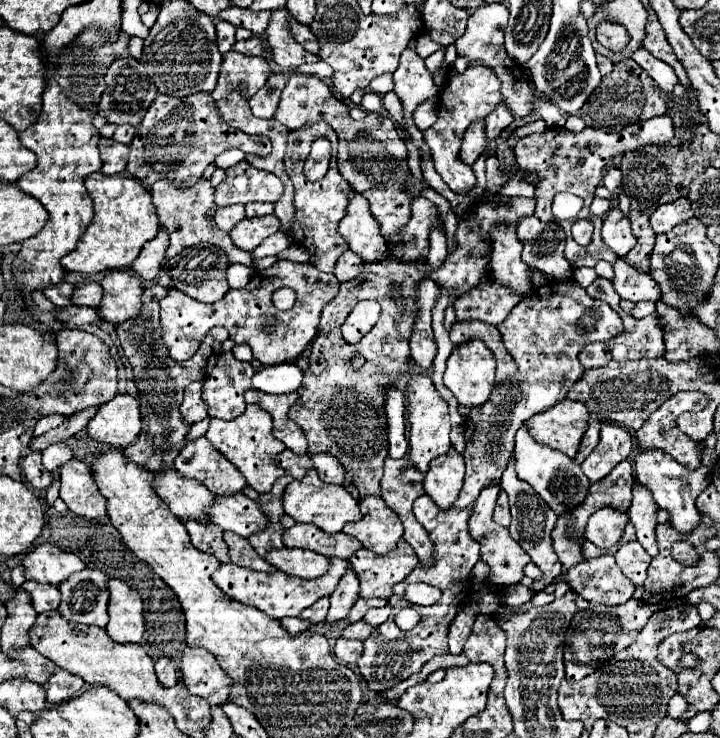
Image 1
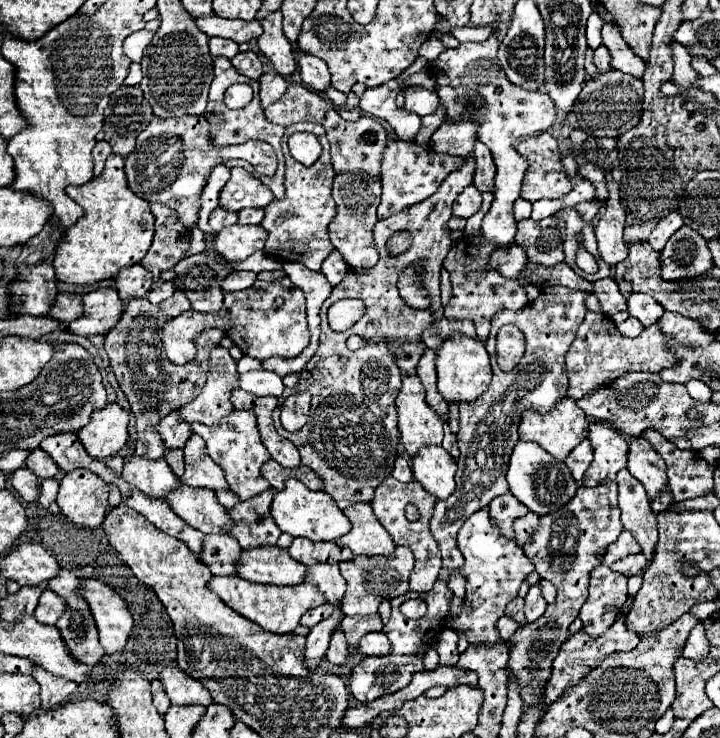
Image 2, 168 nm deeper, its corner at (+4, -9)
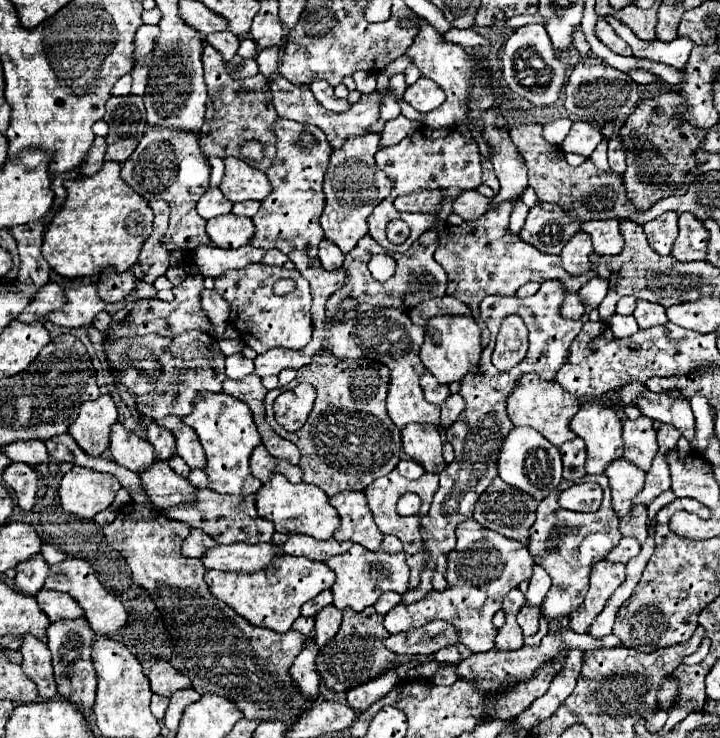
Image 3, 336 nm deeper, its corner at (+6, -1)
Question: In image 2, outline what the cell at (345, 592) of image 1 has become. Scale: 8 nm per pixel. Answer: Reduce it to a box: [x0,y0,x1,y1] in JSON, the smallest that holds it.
[306,602,344,668]

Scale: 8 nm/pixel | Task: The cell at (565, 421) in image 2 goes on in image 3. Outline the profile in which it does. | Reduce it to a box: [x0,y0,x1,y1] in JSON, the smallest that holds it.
[506,374,580,446]

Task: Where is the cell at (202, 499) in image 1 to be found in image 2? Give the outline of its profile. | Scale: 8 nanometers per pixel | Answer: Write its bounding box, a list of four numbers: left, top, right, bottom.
[122,456,182,500]

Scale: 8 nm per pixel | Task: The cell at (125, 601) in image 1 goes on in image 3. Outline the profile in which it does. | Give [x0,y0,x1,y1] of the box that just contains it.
[42,558,126,636]

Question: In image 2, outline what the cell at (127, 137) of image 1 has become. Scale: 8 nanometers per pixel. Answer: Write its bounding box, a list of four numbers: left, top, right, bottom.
[54,154,154,284]

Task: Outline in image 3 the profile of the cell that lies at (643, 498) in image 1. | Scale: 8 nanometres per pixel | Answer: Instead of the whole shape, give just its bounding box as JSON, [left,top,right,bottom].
[604,458,644,518]

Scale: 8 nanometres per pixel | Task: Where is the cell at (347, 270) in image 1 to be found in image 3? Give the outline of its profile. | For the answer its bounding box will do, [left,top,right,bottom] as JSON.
[318,240,344,270]

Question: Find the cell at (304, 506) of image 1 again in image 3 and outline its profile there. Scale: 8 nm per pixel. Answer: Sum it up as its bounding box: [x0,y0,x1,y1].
[256,474,338,540]

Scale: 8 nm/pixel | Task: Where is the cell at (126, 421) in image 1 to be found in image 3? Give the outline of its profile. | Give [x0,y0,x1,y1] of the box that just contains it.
[68,396,118,456]

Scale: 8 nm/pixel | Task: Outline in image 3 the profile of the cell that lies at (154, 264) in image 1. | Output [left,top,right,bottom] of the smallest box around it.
[98,268,136,302]

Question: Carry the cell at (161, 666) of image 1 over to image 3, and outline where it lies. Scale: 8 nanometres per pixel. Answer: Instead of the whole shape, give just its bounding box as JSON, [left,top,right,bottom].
[152,694,168,720]

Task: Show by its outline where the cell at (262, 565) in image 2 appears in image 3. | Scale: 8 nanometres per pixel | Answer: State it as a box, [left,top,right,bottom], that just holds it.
[202,542,280,572]

